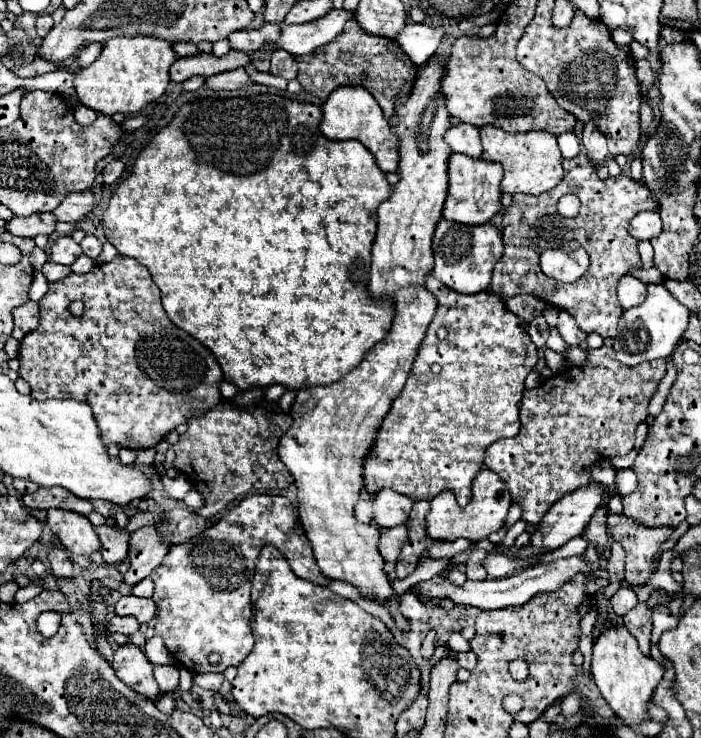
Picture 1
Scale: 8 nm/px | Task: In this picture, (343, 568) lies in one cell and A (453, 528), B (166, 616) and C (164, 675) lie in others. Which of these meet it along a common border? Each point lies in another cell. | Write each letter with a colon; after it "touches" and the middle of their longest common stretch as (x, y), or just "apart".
A: apart
B: touches (310, 545)
C: apart

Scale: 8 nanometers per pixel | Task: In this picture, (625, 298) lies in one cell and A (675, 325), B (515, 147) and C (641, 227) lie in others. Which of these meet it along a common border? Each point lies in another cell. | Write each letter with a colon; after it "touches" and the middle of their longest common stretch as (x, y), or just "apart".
A: touches (641, 302)
B: apart
C: apart

